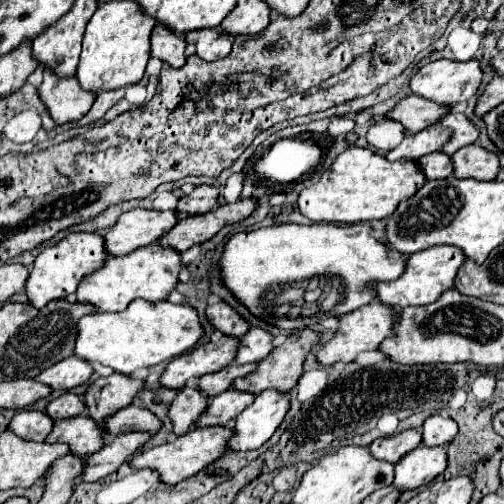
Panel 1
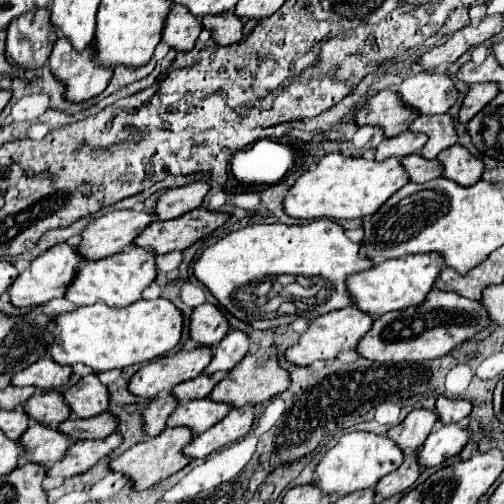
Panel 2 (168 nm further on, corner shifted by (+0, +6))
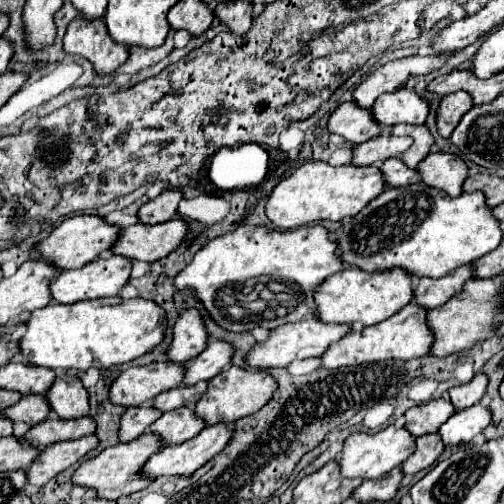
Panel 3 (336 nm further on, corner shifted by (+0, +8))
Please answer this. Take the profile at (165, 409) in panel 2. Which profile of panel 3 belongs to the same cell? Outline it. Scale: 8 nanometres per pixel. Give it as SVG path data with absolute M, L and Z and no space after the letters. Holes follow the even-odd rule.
M135 406L135 408L127 408L121 416L119 422L119 442L131 442L137 436L141 436L157 418L161 416L159 410L151 408L151 406Z

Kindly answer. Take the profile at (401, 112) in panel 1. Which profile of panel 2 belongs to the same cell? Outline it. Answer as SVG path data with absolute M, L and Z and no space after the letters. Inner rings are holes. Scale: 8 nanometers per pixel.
M383 90L369 98L369 102L357 112L355 122L359 126L363 126L363 124L383 126L385 136L391 138L391 136L399 136L401 132L409 130L411 122L417 116L419 116L419 112L415 112L411 106L407 106L399 98L399 92Z

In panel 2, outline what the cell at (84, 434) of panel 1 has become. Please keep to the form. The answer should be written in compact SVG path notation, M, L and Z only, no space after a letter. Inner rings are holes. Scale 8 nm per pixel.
M31 420L21 442L27 446L27 456L23 456L23 460L51 466L59 462L77 440L63 434L59 428L49 428Z

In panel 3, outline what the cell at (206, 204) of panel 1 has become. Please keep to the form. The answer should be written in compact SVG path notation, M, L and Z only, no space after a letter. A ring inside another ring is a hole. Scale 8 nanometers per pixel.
M165 190L163 194L159 194L157 198L149 200L147 204L143 204L137 212L139 222L143 224L159 224L159 222L167 222L177 214L177 204L181 200L181 192L179 190Z

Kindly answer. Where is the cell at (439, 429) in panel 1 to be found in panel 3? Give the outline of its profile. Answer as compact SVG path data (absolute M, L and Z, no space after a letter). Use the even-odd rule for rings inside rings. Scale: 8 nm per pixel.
M475 374L471 382L451 388L449 396L451 396L451 402L455 402L455 408L465 410L475 402L479 402L487 390L487 382L489 382L487 374Z

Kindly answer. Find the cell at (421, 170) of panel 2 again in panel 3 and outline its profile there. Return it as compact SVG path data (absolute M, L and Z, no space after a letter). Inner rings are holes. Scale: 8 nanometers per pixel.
M391 158L391 160L385 160L381 166L379 166L381 174L383 174L383 180L387 186L409 186L409 184L417 184L419 182L419 172L407 168L399 158Z

